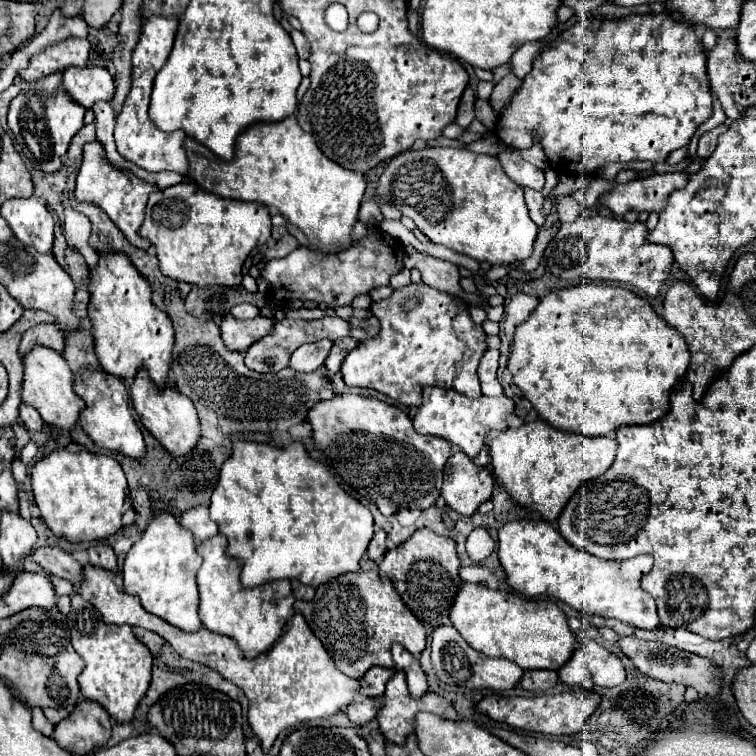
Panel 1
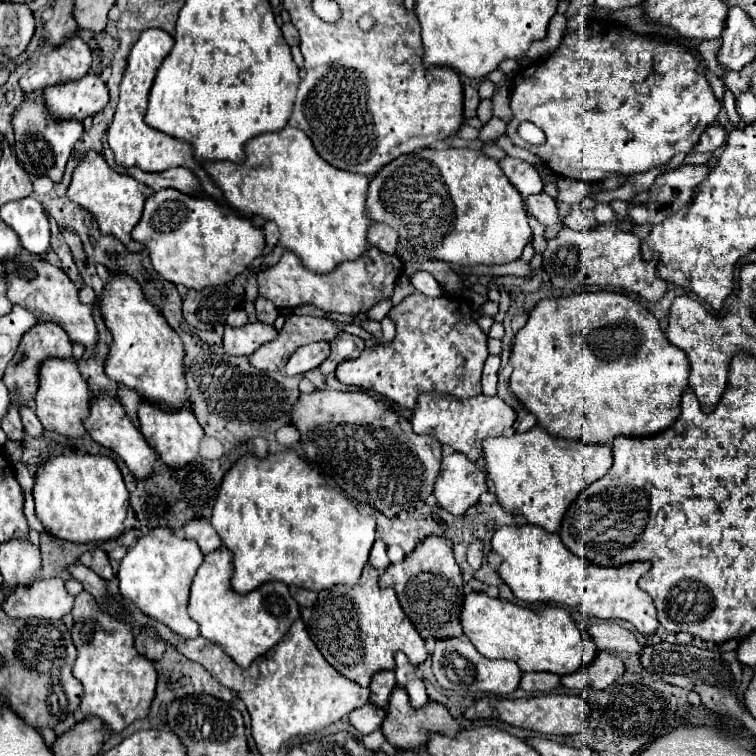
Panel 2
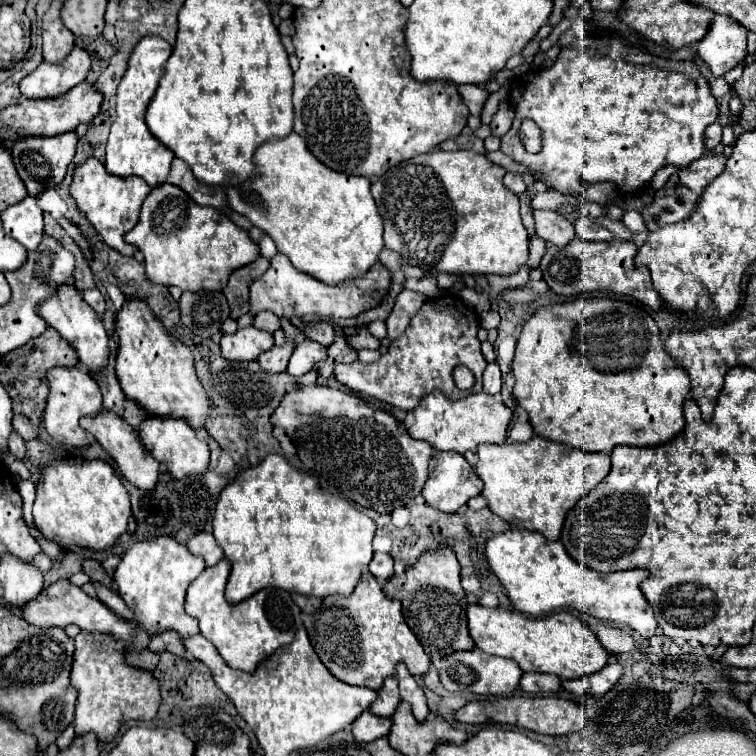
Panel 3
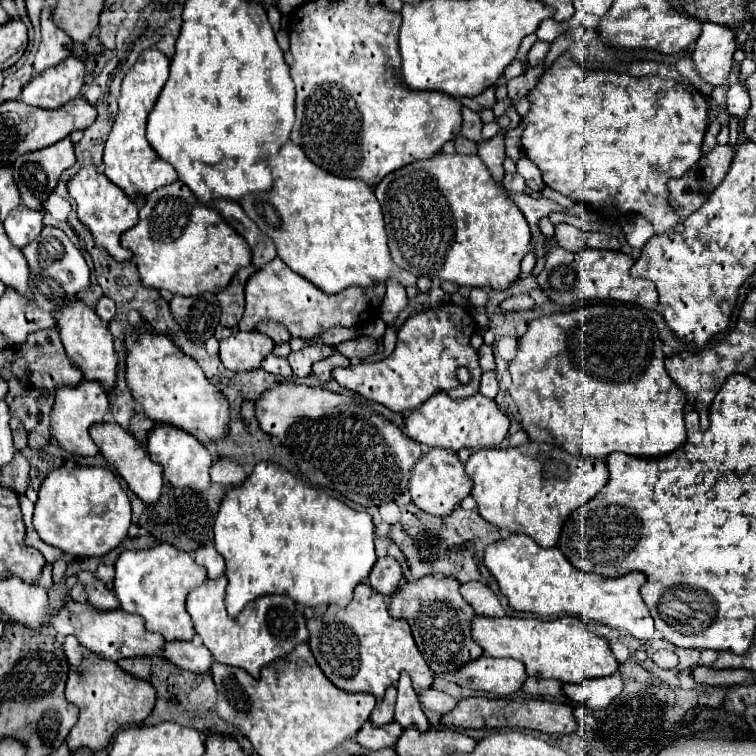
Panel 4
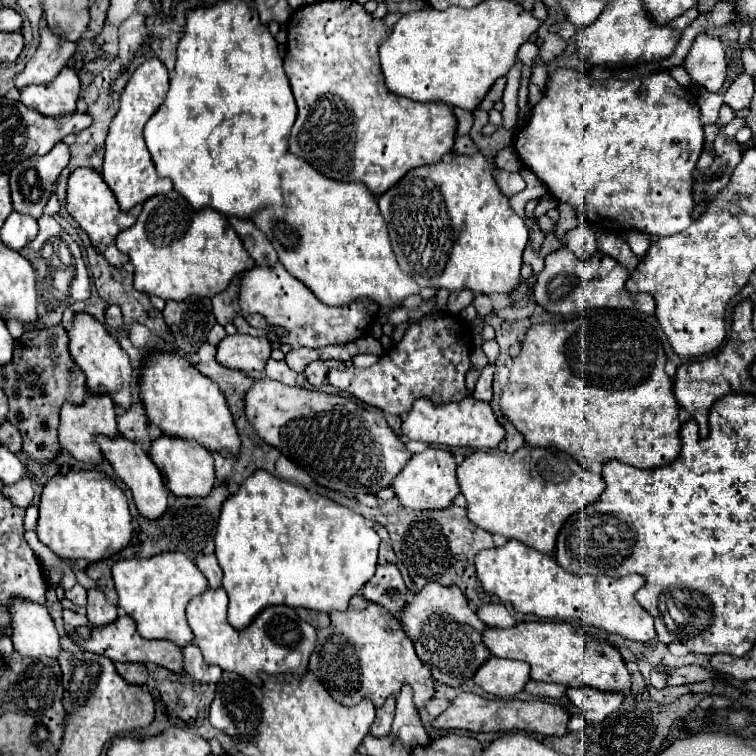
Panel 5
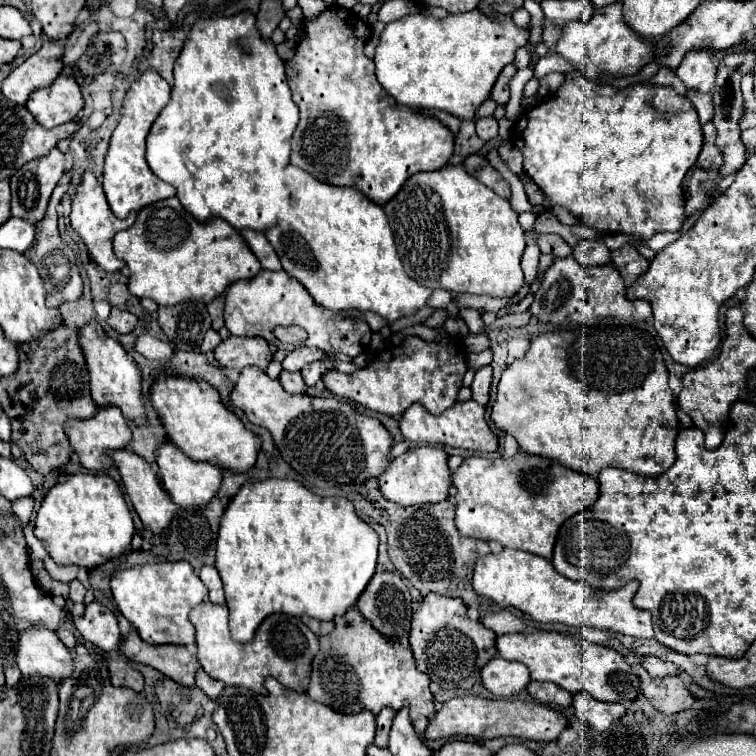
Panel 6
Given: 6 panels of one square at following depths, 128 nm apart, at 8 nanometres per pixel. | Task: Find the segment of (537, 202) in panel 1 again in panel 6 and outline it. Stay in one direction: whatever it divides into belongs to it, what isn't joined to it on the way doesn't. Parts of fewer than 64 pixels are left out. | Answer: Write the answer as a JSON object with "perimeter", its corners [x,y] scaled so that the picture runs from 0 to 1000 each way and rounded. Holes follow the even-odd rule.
{"perimeter":[[[767,317],[759,328],[759,339],[772,352],[807,349],[807,331],[796,317]]]}

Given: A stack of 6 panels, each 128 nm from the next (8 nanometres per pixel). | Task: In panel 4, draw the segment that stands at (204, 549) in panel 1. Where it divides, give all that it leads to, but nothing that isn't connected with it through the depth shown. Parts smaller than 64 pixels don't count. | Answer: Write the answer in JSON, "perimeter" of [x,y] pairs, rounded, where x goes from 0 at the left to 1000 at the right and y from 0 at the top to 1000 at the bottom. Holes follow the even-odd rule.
{"perimeter":[[[299,762],[286,767],[270,767],[262,778],[249,786],[246,807],[254,815],[259,839],[267,844],[270,854],[280,862],[283,873],[291,878],[323,884],[336,897],[344,894],[347,881],[365,870],[376,870],[397,849],[407,847],[407,831],[402,815],[392,807],[389,794],[378,786],[352,786],[329,798],[321,807],[321,828],[313,819],[299,812],[296,802]]]}

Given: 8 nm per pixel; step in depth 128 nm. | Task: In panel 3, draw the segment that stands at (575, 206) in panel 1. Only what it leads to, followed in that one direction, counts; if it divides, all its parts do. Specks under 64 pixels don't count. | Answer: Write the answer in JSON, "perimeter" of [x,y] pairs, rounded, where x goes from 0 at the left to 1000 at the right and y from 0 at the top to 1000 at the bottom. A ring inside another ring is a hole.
{"perimeter":[[[767,286],[762,294],[762,310],[772,317],[807,317],[810,307],[802,304],[799,299],[794,299],[788,291],[778,288],[778,286]]]}

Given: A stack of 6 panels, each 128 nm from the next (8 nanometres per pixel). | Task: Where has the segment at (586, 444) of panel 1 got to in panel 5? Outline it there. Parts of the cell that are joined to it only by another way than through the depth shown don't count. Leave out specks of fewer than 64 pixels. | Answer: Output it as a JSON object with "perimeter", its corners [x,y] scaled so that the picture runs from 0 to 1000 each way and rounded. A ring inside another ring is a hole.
{"perimeter":[[[690,590],[677,601],[669,598],[624,598],[606,616],[606,638],[619,661],[619,685],[624,693],[683,712],[696,722],[728,733],[743,693],[780,664],[788,664],[802,646],[791,624],[770,619],[770,614],[743,595]]]}

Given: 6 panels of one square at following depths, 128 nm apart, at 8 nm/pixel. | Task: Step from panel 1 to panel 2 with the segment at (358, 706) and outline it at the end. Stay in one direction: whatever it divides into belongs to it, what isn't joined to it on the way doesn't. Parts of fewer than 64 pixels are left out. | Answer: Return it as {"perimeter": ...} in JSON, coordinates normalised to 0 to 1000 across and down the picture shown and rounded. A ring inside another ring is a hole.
{"perimeter":[[[481,931],[479,937],[471,937],[460,944],[460,952],[463,958],[476,968],[476,971],[489,971],[495,966],[500,966],[505,960],[511,950],[511,939],[505,937],[497,937],[495,931]]]}

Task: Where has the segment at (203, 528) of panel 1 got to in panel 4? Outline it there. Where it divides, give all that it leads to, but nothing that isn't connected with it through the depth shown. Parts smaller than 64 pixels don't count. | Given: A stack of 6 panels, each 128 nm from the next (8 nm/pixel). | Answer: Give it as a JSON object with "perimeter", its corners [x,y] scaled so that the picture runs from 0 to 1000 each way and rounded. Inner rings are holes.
{"perimeter":[[[280,720],[262,725],[257,730],[257,741],[275,754],[275,765],[288,765],[296,759],[296,738],[286,730],[286,725]]]}

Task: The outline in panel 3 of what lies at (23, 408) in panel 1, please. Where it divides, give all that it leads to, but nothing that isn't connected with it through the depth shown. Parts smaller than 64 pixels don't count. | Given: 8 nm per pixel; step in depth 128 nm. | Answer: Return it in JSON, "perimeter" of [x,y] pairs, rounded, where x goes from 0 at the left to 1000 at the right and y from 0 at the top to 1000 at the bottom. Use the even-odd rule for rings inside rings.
{"perimeter":[[[19,550],[16,561],[19,561],[19,569],[21,569],[32,582],[42,582],[42,579],[50,577],[50,569],[42,563],[42,558],[40,558],[34,550]]]}

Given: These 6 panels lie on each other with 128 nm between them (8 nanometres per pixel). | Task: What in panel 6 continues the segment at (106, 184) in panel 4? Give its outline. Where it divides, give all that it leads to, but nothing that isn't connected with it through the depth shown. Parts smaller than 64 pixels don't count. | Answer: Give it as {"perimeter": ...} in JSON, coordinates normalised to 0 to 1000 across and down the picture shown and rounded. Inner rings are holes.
{"perimeter":[[[122,228],[108,230],[108,241],[106,241],[101,257],[95,259],[93,294],[95,294],[95,302],[106,310],[106,315],[114,320],[122,344],[127,349],[132,349],[140,360],[156,360],[164,354],[164,347],[159,341],[153,341],[153,336],[148,333],[148,315],[156,304],[172,302],[177,296],[177,291],[180,291],[180,280],[169,283],[164,291],[148,286],[148,278],[143,275],[143,265],[138,259],[138,251],[135,251],[135,243],[130,241],[130,235]]]}

